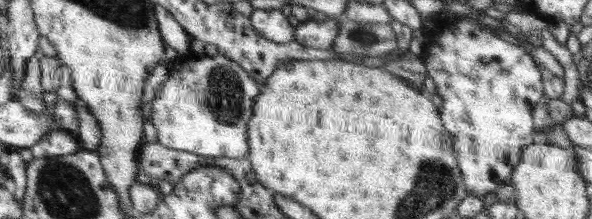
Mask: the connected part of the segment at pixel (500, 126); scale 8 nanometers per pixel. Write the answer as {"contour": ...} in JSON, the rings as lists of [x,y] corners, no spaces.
{"contour":[[[460,19],[454,24],[454,30],[444,28],[430,36],[423,59],[427,77],[434,82],[443,100],[440,120],[444,130],[453,136],[453,149],[467,194],[483,199],[511,180],[523,148],[533,143],[532,136],[536,132],[532,117],[534,105],[545,95],[538,64],[524,48],[510,44],[484,24],[470,19]]]}

